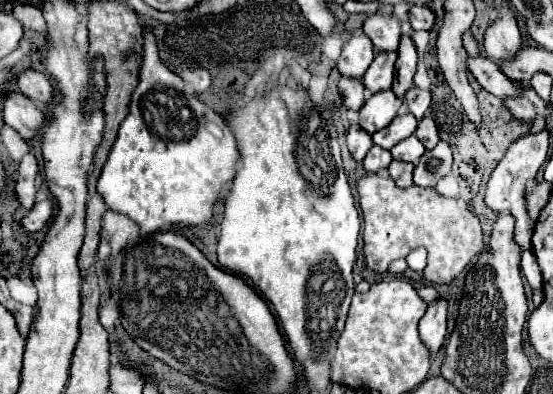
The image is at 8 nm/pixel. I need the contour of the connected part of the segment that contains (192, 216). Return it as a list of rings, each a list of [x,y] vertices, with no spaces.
[[[145,26],[143,34],[143,62],[139,70],[139,84],[133,90],[129,102],[129,114],[121,122],[119,136],[113,144],[101,178],[97,180],[97,192],[103,196],[107,208],[121,212],[135,220],[141,234],[157,232],[165,224],[203,224],[211,220],[213,204],[225,184],[235,176],[235,162],[239,158],[235,138],[227,128],[221,114],[197,115],[197,131],[189,140],[165,142],[152,134],[145,123],[141,98],[153,89],[173,88],[183,90],[182,79],[159,60],[157,42],[151,26]]]

